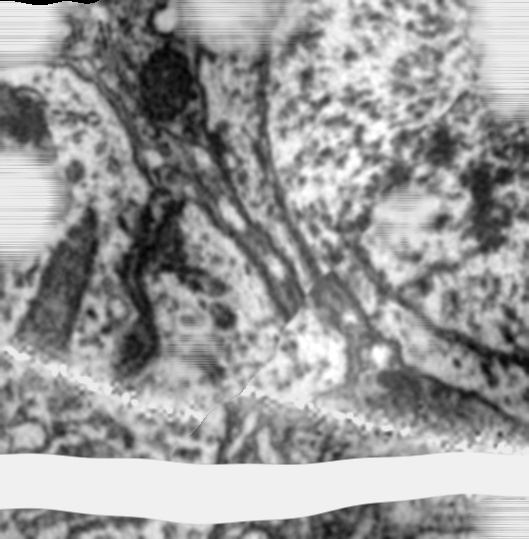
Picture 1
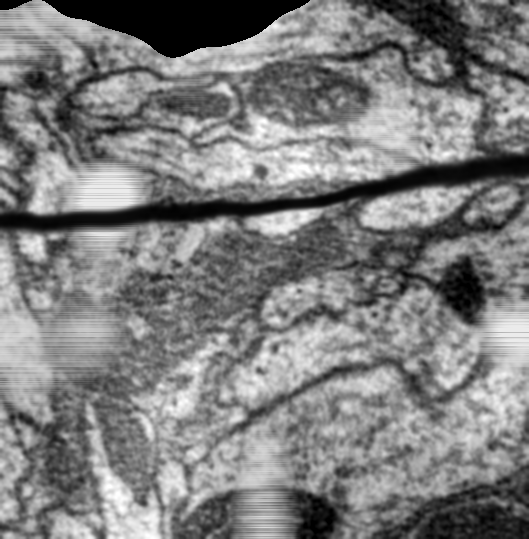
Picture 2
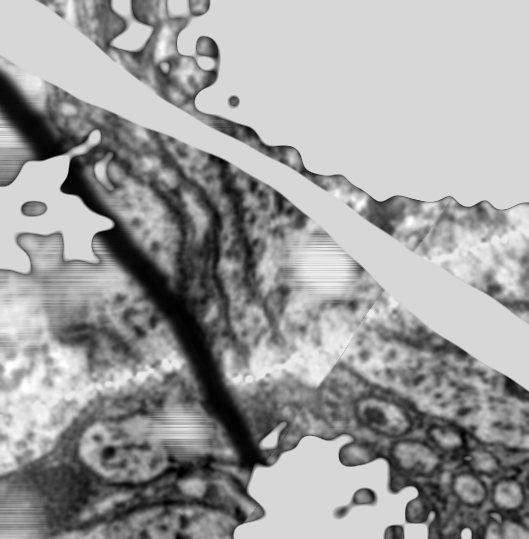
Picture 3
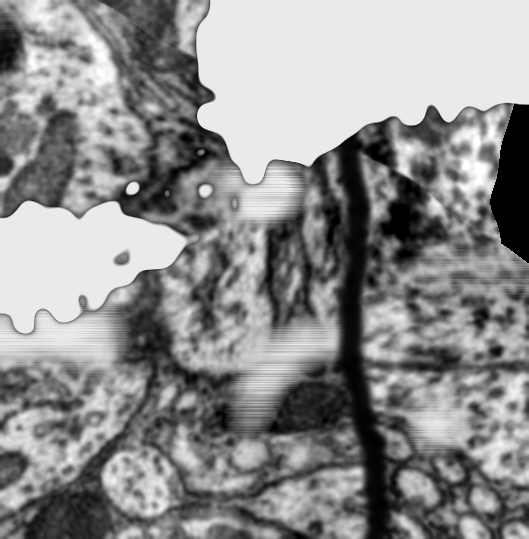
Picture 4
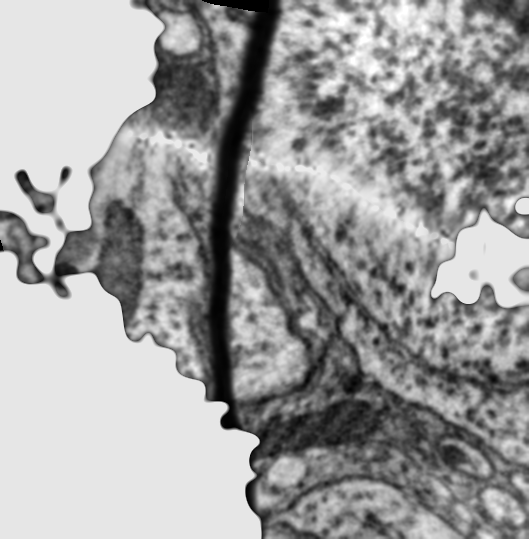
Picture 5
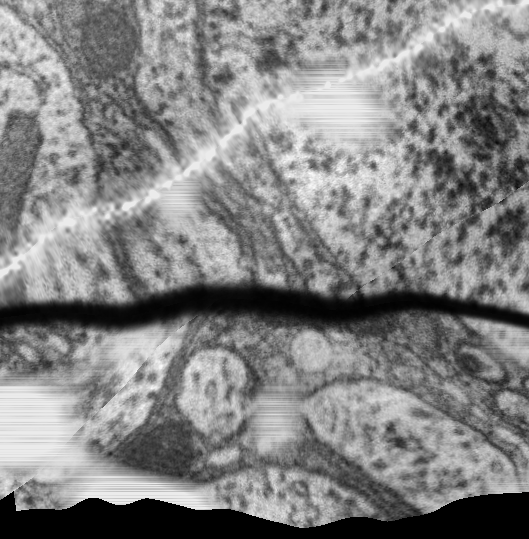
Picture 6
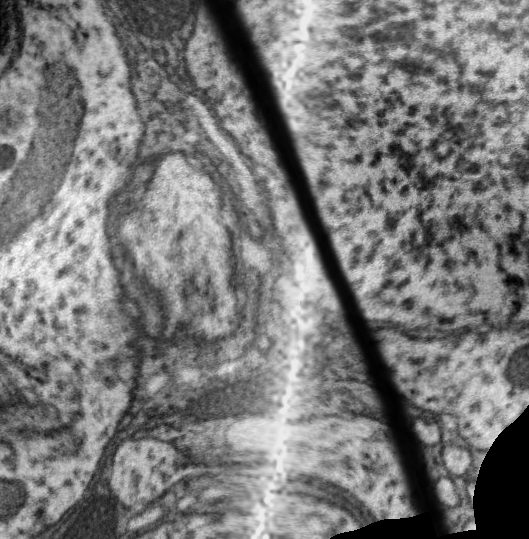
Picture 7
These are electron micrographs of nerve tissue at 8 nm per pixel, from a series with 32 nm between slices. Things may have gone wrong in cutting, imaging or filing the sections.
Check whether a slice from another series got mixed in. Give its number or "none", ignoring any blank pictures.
2

